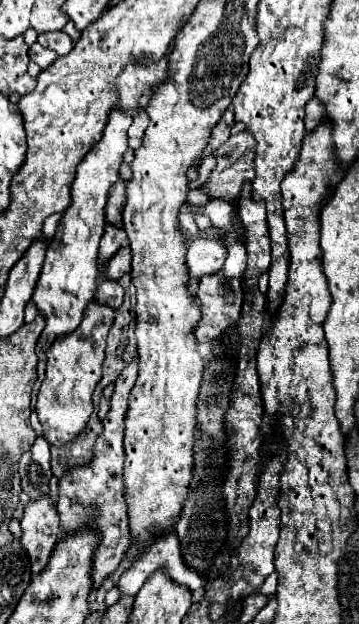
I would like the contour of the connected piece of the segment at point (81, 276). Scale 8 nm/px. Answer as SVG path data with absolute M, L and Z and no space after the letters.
M121 109L109 113L107 125L103 129L101 141L87 153L87 157L77 167L75 181L71 185L71 205L63 215L63 221L47 247L47 257L37 281L33 301L37 309L45 315L49 327L67 327L67 333L75 331L83 319L87 305L95 297L97 289L97 247L101 235L105 233L105 201L109 197L111 185L119 179L119 165L127 149L127 129L133 123L133 115Z

